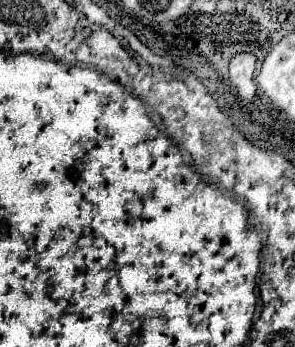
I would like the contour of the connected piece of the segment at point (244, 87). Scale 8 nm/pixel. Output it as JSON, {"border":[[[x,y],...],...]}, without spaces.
{"border":[[[236,54],[230,62],[230,80],[236,84],[238,94],[244,100],[252,100],[256,94],[256,58],[254,54]]]}

